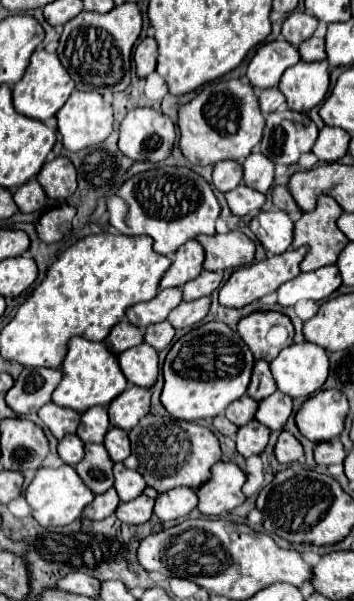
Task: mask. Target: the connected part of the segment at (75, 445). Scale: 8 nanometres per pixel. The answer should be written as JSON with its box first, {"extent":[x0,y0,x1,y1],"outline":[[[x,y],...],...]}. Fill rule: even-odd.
{"extent":[58,434,84,466],"outline":[[[68,434],[58,444],[58,454],[64,460],[64,464],[76,466],[80,458],[84,458],[84,444],[76,434]]]}

